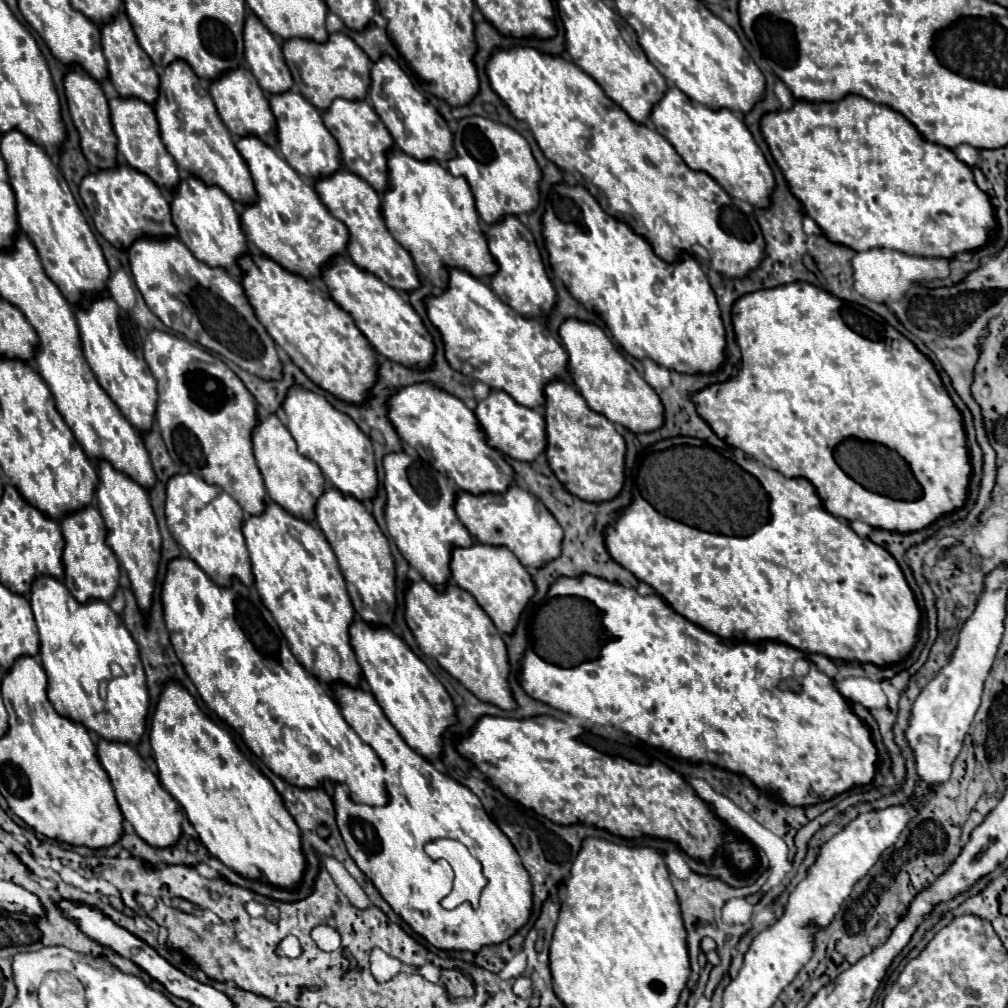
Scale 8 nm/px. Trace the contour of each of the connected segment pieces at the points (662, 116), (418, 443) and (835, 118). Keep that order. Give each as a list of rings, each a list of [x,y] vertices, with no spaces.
[[[670,87],[664,97],[654,105],[652,113],[650,113],[650,121],[652,125],[656,127],[656,131],[660,135],[664,135],[672,145],[674,149],[678,151],[678,155],[686,161],[688,167],[696,169],[696,171],[704,171],[708,173],[712,179],[716,179],[720,183],[720,187],[736,197],[736,199],[742,199],[754,207],[768,207],[768,197],[774,189],[774,175],[772,175],[772,169],[768,167],[760,147],[754,143],[750,131],[746,129],[746,125],[730,111],[730,109],[710,109],[694,99],[690,99],[688,95],[684,95],[678,87]]]
[[[430,381],[400,387],[388,399],[388,419],[404,443],[414,447],[436,471],[454,479],[462,491],[472,495],[502,493],[514,481],[512,467],[496,449],[488,447],[474,411]]]
[[[848,95],[838,103],[814,103],[814,101],[794,101],[794,105],[786,111],[774,111],[774,113],[764,113],[760,119],[760,131],[764,141],[770,147],[770,153],[774,157],[774,161],[778,163],[778,167],[784,173],[784,179],[788,181],[788,189],[792,191],[792,195],[802,203],[804,213],[816,221],[816,225],[822,229],[822,233],[826,235],[826,239],[830,239],[832,243],[850,247],[854,251],[866,251],[872,247],[886,247],[886,249],[894,249],[894,251],[904,251],[906,255],[920,255],[920,257],[952,257],[954,253],[962,253],[962,251],[974,251],[980,245],[984,245],[988,241],[988,235],[996,229],[996,221],[992,215],[992,205],[988,203],[988,195],[982,193],[976,183],[974,183],[974,175],[972,169],[958,161],[956,155],[936,143],[926,141],[916,127],[902,117],[900,113],[892,111],[886,105],[878,105],[872,103],[860,95]]]

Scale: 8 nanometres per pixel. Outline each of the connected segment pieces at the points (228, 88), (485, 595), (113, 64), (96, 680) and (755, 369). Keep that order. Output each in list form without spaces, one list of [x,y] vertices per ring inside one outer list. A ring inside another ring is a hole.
[[[238,67],[236,71],[224,71],[210,83],[210,95],[218,109],[220,119],[234,135],[258,135],[270,147],[276,147],[276,121],[268,107],[268,99],[260,89],[252,71]]]
[[[472,543],[470,547],[454,547],[450,571],[452,579],[462,589],[466,589],[476,599],[476,603],[480,603],[480,607],[486,611],[492,623],[508,635],[514,631],[520,613],[524,611],[524,607],[536,591],[530,573],[508,547],[494,547],[484,543]]]
[[[120,11],[112,21],[104,23],[100,29],[100,35],[102,35],[100,37],[102,51],[108,63],[108,79],[116,87],[118,95],[136,95],[146,103],[154,103],[158,95],[158,71],[150,61],[150,57],[146,55],[146,51],[140,47],[126,13]]]
[[[48,575],[34,579],[30,605],[40,635],[40,661],[48,675],[48,699],[54,709],[108,741],[126,741],[134,745],[146,729],[150,699],[138,647],[120,615],[100,599],[90,599],[86,603],[76,601],[62,581]],[[112,663],[122,665],[122,677],[110,675]],[[104,679],[108,681],[106,699],[98,693],[98,685]]]
[[[796,281],[742,295],[732,305],[732,323],[742,353],[738,373],[724,383],[714,383],[692,393],[698,415],[722,441],[742,449],[758,463],[776,469],[786,477],[808,479],[816,487],[824,507],[840,519],[858,519],[878,529],[910,533],[924,529],[942,513],[950,513],[964,505],[970,463],[962,417],[932,363],[880,315],[862,305],[840,301],[816,285]],[[844,439],[874,441],[876,447],[886,445],[890,449],[890,465],[896,467],[896,473],[892,475],[892,479],[896,477],[896,483],[882,481],[882,487],[872,483],[872,489],[866,491],[864,485],[852,481],[836,465],[832,455],[832,449]]]

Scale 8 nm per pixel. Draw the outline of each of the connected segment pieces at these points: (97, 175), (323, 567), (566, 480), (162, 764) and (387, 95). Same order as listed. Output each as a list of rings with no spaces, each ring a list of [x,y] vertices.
[[[128,165],[88,173],[80,183],[79,193],[94,219],[94,227],[116,249],[128,249],[138,237],[176,235],[176,227],[170,219],[170,199],[164,197],[164,191],[156,187],[148,175],[132,171]]]
[[[270,501],[260,515],[246,517],[242,531],[252,559],[254,585],[284,633],[290,651],[326,685],[342,681],[356,687],[360,681],[360,665],[356,663],[348,635],[354,607],[324,533],[318,525],[288,513],[274,501]]]
[[[554,379],[544,387],[546,457],[554,475],[564,487],[584,501],[608,501],[618,495],[624,483],[624,437],[600,413],[592,411],[584,397],[566,381]]]
[[[168,683],[160,693],[158,705],[150,725],[152,757],[158,765],[160,783],[182,805],[186,817],[194,825],[204,847],[220,859],[224,865],[248,879],[260,879],[274,887],[294,889],[304,871],[304,855],[300,849],[300,831],[290,813],[286,811],[278,791],[270,779],[264,777],[238,749],[232,735],[216,725],[196,703],[196,699],[180,687],[180,683]]]
[[[382,55],[376,63],[372,63],[370,81],[372,81],[368,89],[370,103],[378,113],[378,117],[382,119],[382,123],[386,125],[386,129],[390,131],[398,149],[412,155],[414,159],[448,161],[454,155],[452,133],[446,121],[428,103],[424,93],[414,87],[411,77],[400,69],[400,65],[390,55]]]

